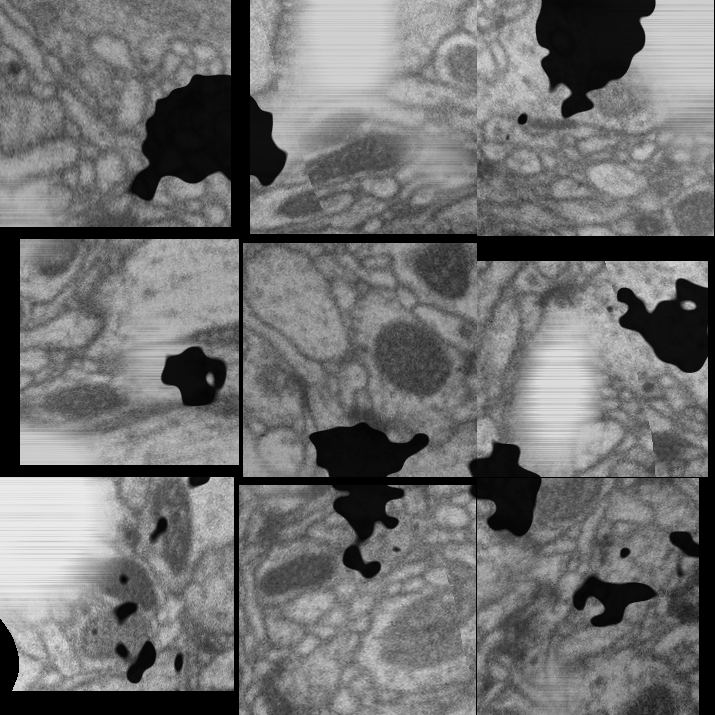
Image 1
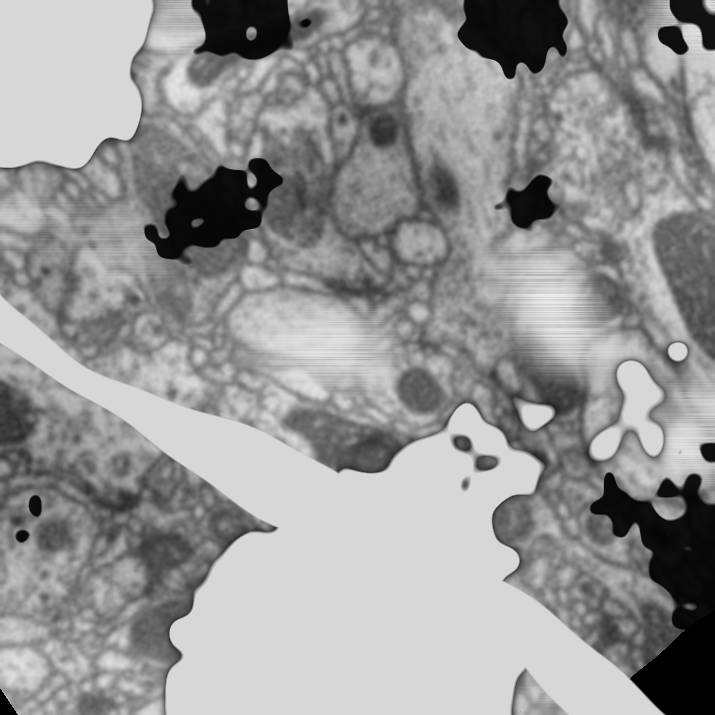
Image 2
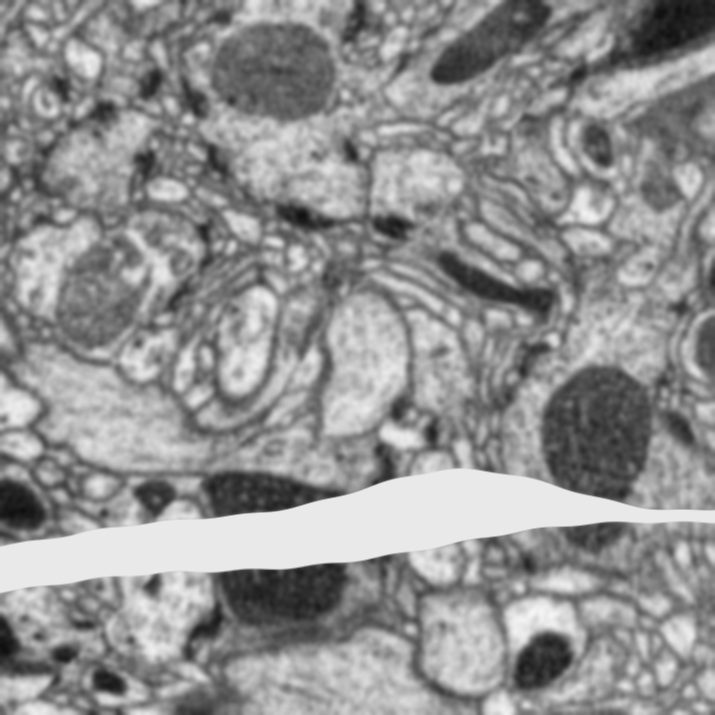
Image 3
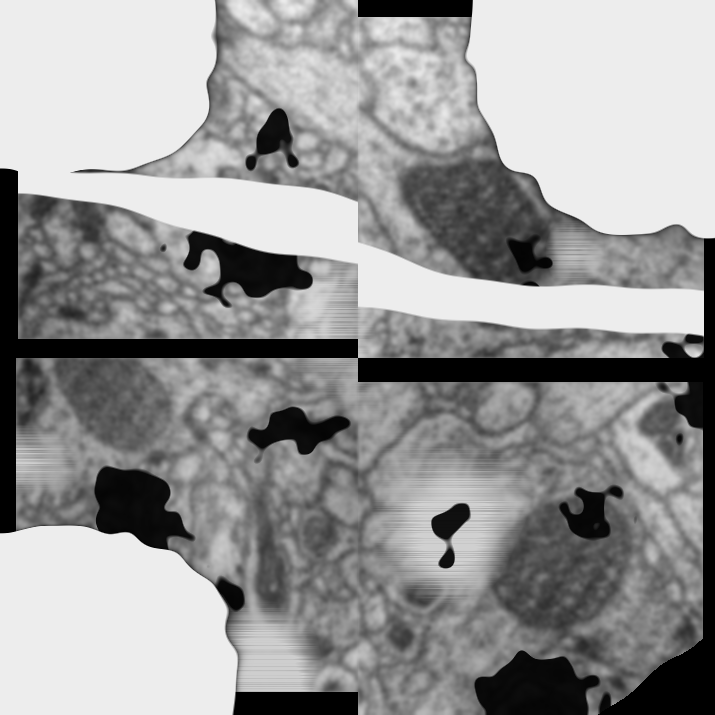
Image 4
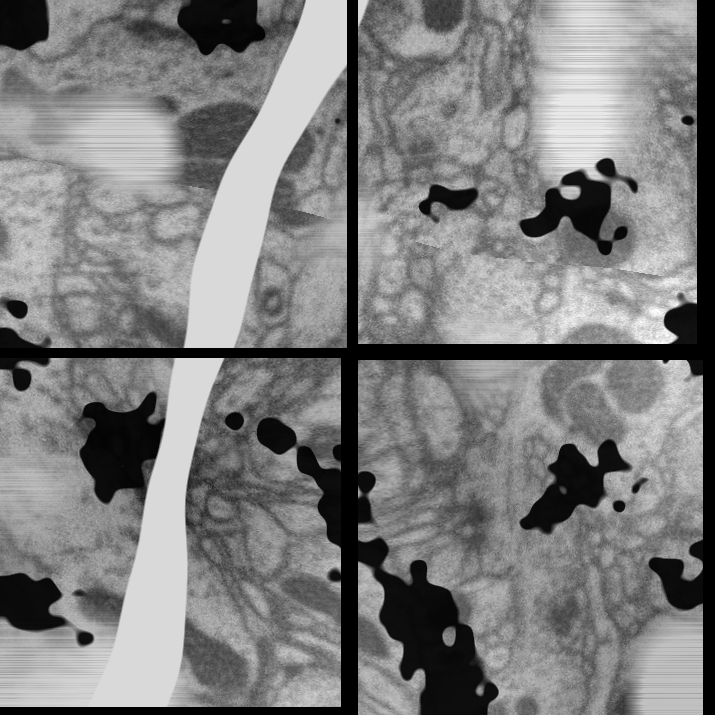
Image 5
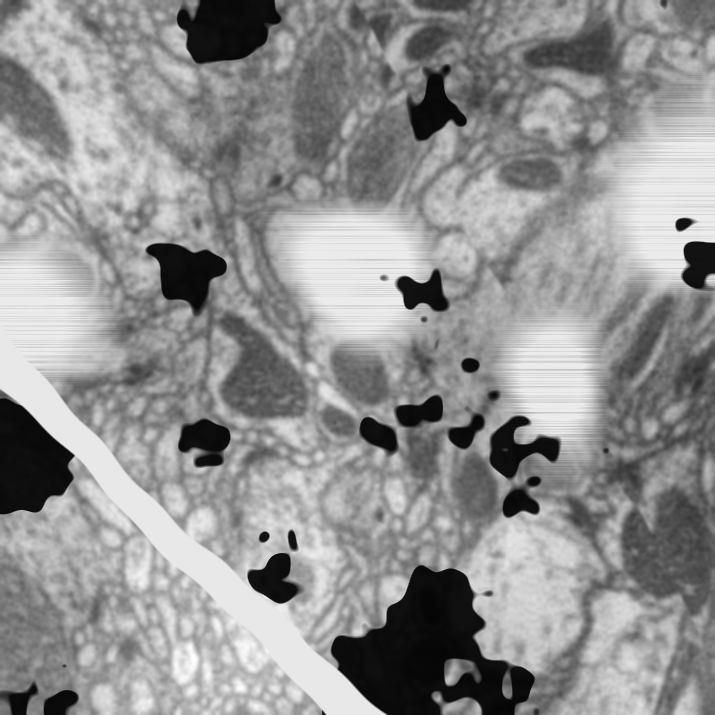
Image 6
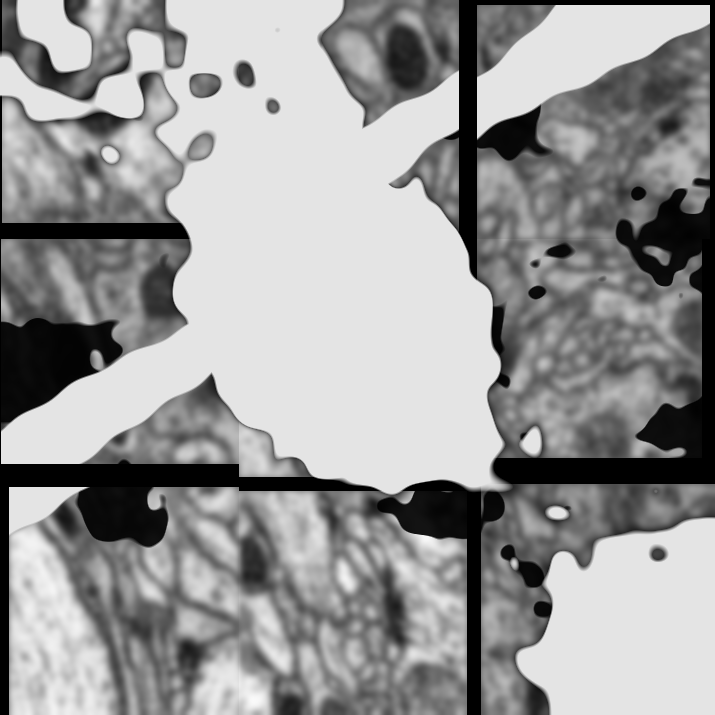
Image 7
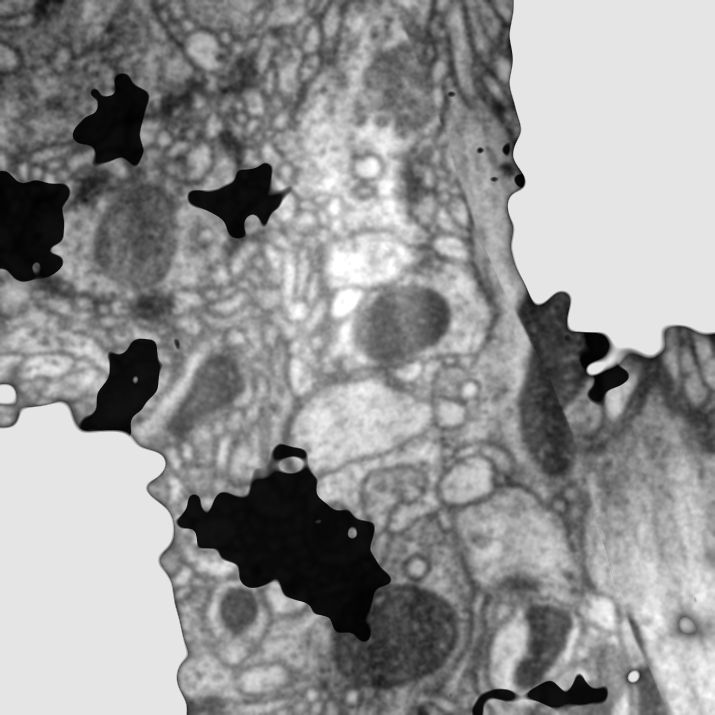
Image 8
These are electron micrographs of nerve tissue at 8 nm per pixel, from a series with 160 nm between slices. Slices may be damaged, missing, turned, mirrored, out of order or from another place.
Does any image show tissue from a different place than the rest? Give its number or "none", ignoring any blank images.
5

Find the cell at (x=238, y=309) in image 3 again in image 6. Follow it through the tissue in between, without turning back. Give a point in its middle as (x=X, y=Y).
(x=44, y=95)

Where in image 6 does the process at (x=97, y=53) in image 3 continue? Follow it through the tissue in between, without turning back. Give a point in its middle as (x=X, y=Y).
(x=139, y=553)

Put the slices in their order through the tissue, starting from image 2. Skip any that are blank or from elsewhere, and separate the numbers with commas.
2, 6, 1, 7, 8, 4, 3

